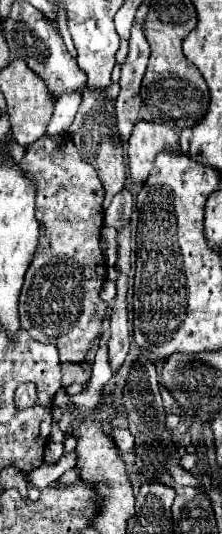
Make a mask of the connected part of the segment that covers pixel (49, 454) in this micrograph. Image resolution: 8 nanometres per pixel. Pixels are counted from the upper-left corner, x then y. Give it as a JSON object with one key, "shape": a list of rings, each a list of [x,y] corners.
{"shape":[[[50,441],[44,449],[44,460],[49,463],[54,463],[59,460],[64,453],[63,443],[55,443]]]}

